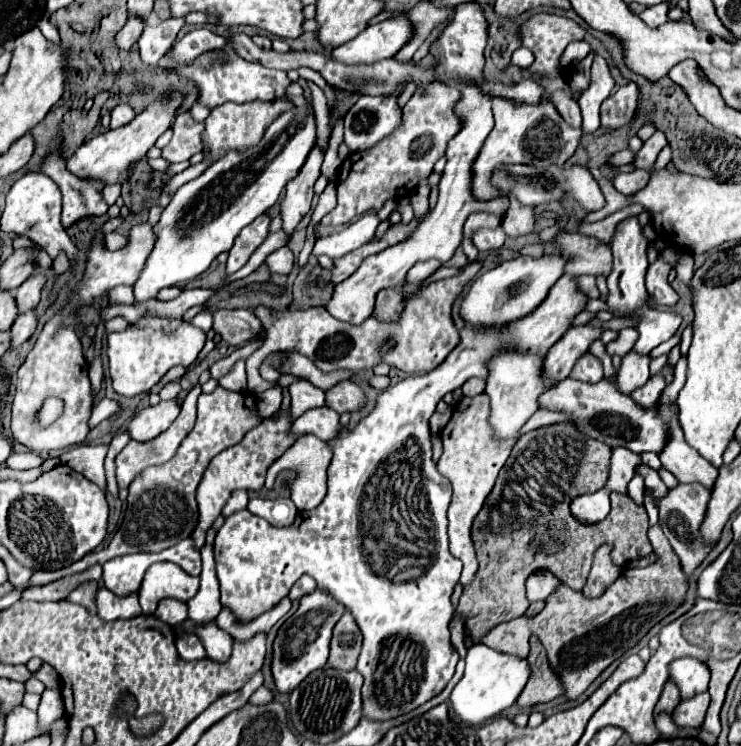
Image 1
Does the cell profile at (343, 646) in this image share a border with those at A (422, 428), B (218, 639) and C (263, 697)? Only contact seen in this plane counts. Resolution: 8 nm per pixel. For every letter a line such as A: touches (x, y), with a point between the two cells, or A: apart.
A: touches (361, 633)
B: apart
C: apart

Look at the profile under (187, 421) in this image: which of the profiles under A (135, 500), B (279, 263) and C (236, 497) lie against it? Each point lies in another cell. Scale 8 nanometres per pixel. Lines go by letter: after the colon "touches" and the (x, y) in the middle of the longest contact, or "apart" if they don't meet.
A: touches (178, 447)
B: apart
C: apart

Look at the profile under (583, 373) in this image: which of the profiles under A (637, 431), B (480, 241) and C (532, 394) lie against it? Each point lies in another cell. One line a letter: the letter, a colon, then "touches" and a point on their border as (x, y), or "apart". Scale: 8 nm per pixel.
A: touches (584, 381)
B: apart
C: apart

